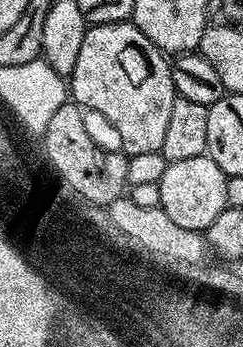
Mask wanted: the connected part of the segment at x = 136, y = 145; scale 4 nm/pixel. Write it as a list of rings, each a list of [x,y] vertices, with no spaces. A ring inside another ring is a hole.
[[[132,22],[98,23],[86,30],[71,76],[71,99],[86,112],[94,111],[95,114],[102,115],[113,126],[114,133],[121,138],[120,150],[126,156],[161,150],[163,136],[167,134],[167,124],[171,118],[171,105],[178,98],[173,87],[170,60],[164,51],[160,51],[151,40],[143,37],[143,33]]]

